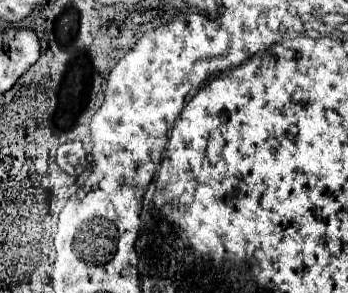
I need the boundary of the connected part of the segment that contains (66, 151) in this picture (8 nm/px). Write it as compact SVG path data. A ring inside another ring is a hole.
M79 141L65 143L57 149L57 165L69 175L81 175L87 167L87 153Z

